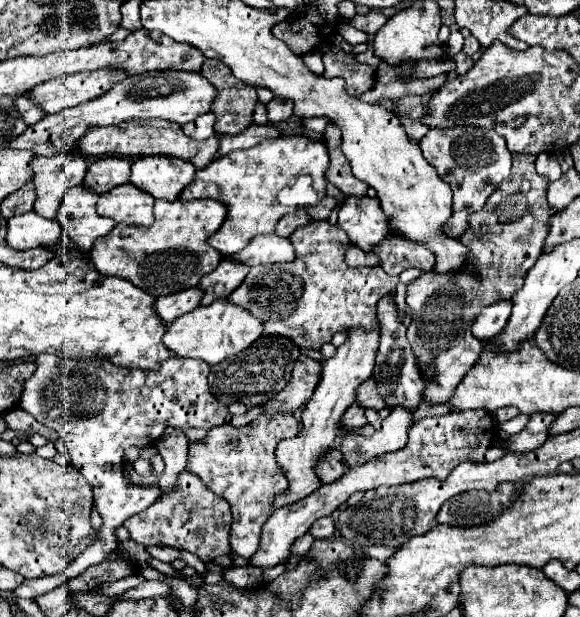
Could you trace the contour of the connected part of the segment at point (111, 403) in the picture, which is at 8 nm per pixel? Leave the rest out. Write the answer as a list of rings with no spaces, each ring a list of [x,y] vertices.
[[[42,352],[36,356],[36,372],[30,380],[24,382],[24,392],[20,398],[20,406],[32,414],[40,424],[54,428],[58,436],[66,442],[68,452],[72,456],[72,466],[90,482],[94,492],[94,508],[102,516],[102,526],[98,528],[98,538],[90,548],[86,548],[68,568],[66,578],[80,576],[86,568],[100,564],[118,548],[116,528],[124,524],[126,518],[146,510],[154,500],[160,496],[160,488],[142,488],[128,482],[122,468],[116,468],[116,464],[108,462],[124,462],[124,450],[128,446],[148,446],[154,444],[166,428],[204,428],[210,430],[214,426],[220,426],[224,418],[228,416],[228,408],[222,406],[208,388],[208,364],[194,358],[168,358],[164,364],[160,364],[158,370],[138,370],[138,368],[122,368],[112,364],[106,358],[94,356],[94,358],[66,358],[52,352]]]

